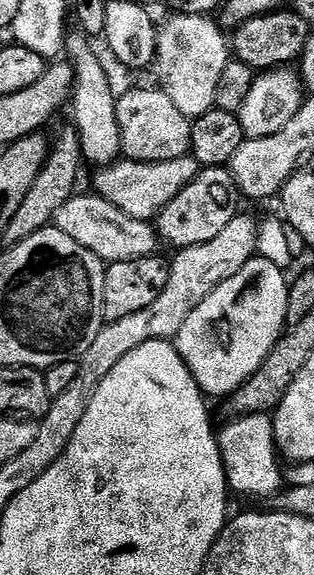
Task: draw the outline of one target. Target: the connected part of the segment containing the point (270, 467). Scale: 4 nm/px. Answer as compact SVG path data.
M264 413L233 418L217 434L227 488L246 497L277 498L284 487L284 471L275 443L273 418Z

